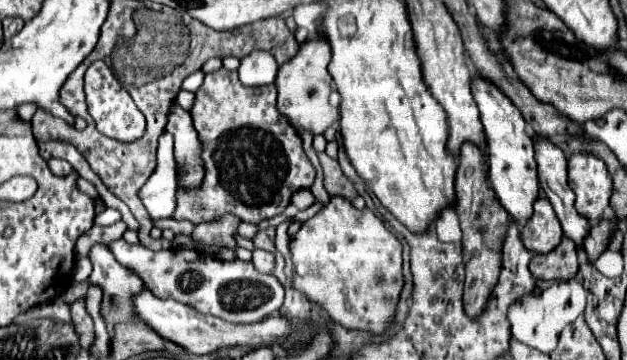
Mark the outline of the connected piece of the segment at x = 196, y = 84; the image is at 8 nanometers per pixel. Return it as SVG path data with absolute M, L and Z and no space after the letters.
M195 71L195 73L191 73L191 75L183 81L181 89L195 93L197 89L201 87L203 77L205 77L205 73L203 73L203 71Z

